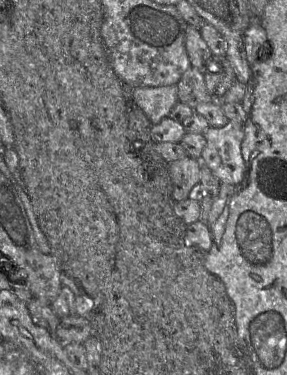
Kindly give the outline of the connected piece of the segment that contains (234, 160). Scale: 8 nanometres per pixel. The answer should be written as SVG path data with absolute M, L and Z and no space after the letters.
M229 121L224 127L210 126L203 134L206 145L203 149L200 162L207 166L221 184L237 185L245 177L246 165L241 153L241 144L244 138L243 124Z

